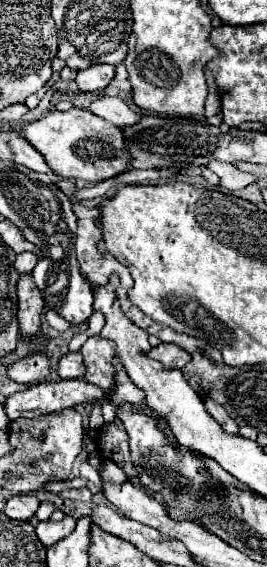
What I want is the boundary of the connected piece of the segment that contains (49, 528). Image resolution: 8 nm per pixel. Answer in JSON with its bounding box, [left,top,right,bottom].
[35,514,77,546]

